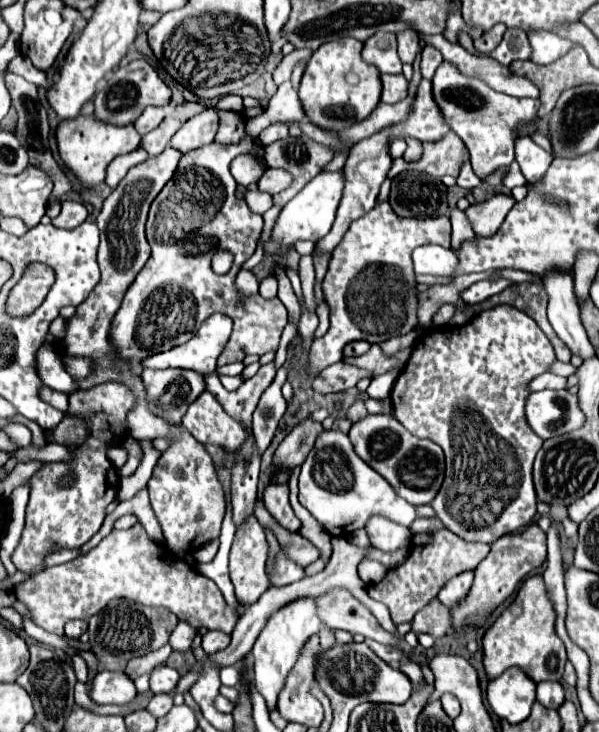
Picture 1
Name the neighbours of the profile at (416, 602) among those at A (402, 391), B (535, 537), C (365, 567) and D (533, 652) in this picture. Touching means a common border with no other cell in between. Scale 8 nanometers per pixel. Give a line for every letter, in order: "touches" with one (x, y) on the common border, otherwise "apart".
A: touches (463, 538)
B: touches (484, 558)
C: touches (380, 580)
D: apart

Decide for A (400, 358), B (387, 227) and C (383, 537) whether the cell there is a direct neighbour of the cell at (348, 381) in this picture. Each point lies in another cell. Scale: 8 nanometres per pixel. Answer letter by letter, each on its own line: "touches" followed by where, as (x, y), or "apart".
A: touches (358, 367)
B: touches (327, 365)
C: apart

